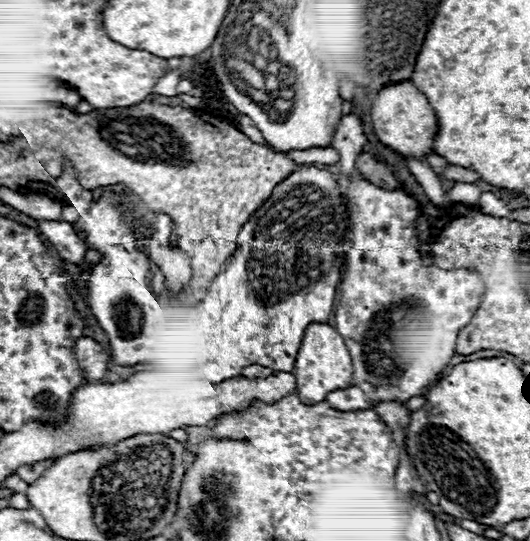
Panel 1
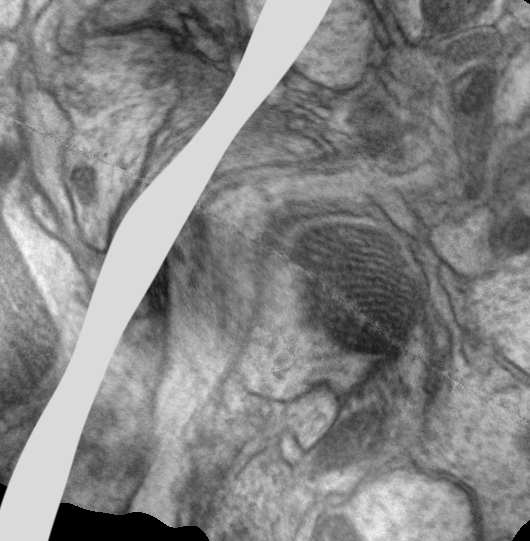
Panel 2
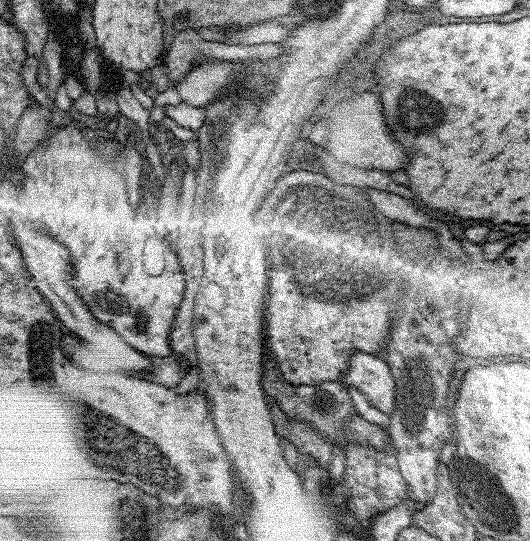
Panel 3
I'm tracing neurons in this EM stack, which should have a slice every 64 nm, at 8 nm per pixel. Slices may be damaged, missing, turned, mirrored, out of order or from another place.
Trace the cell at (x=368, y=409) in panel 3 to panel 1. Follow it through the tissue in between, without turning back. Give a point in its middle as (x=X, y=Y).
(x=353, y=399)

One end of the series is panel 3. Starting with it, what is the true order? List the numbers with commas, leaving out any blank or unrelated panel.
3, 2, 1

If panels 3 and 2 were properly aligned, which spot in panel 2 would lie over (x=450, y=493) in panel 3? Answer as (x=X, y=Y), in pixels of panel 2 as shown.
(x=307, y=539)

